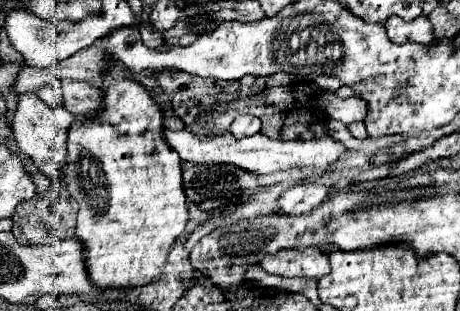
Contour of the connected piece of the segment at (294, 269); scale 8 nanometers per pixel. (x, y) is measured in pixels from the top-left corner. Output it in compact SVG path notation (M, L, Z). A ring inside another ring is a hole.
M308 249L308 253L300 253L298 257L286 261L280 257L266 257L260 261L260 267L266 269L272 275L280 277L308 277L308 279L320 279L322 275L330 273L328 255L320 249Z

